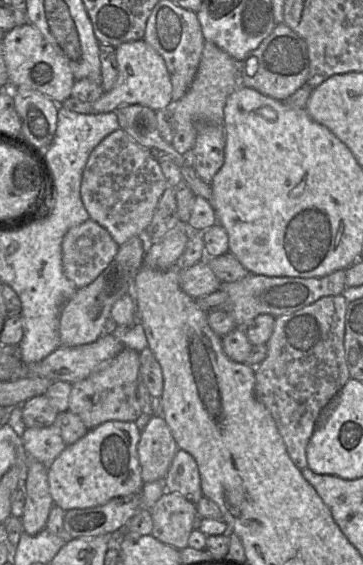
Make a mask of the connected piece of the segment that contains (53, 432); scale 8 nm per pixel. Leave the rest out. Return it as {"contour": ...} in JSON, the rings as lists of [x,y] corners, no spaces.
{"contour":[[[53,425],[46,428],[26,428],[21,440],[31,460],[45,465],[49,465],[67,447],[59,429]]]}

